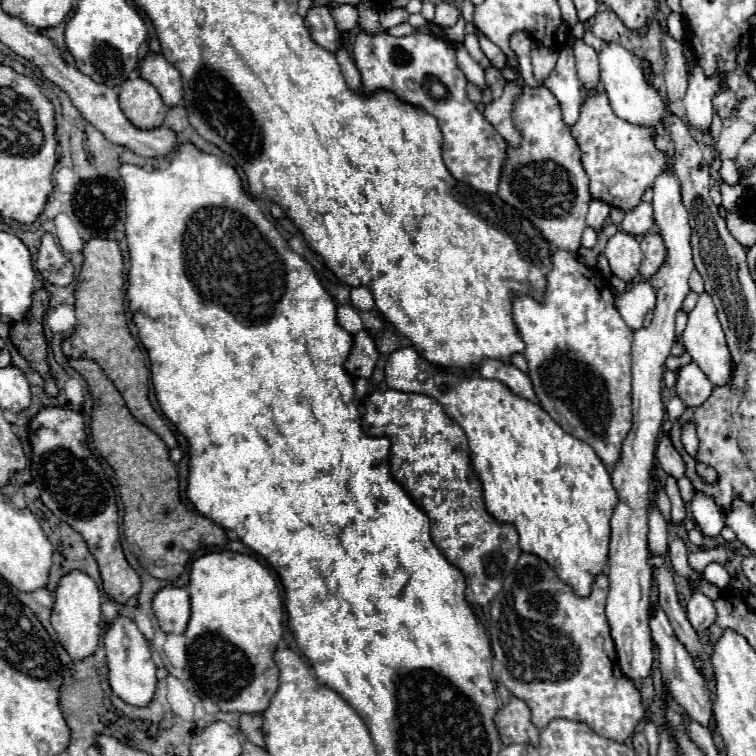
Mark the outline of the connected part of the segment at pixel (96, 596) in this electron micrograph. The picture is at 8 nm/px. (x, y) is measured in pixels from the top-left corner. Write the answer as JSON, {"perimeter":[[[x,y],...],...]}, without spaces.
{"perimeter":[[[72,571],[66,577],[62,577],[58,589],[56,589],[56,601],[52,609],[52,627],[58,633],[60,643],[68,651],[68,655],[74,661],[82,661],[96,653],[98,641],[102,635],[102,611],[100,611],[100,589],[98,585],[82,571]]]}

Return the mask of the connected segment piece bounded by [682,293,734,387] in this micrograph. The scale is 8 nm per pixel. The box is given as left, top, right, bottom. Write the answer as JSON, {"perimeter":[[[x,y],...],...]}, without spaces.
{"perimeter":[[[702,293],[694,311],[690,311],[688,325],[686,325],[686,331],[682,335],[682,343],[684,343],[686,351],[690,353],[692,361],[706,373],[706,377],[712,381],[712,385],[722,387],[722,385],[730,383],[730,379],[734,375],[734,363],[732,363],[732,355],[730,355],[730,349],[728,349],[726,339],[724,339],[722,325],[716,317],[716,307],[714,307],[712,297],[708,293]]]}

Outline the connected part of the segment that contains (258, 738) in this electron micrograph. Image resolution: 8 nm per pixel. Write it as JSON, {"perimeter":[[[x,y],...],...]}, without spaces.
{"perimeter":[[[242,715],[242,717],[240,717],[240,731],[242,731],[254,745],[264,747],[262,715]]]}

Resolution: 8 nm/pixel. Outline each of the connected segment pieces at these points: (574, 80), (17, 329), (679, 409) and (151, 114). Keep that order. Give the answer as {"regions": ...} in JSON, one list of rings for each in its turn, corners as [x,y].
{"regions":[[[[568,47],[559,51],[558,63],[556,63],[552,75],[544,81],[544,85],[560,101],[564,123],[574,125],[578,121],[578,113],[584,103],[584,93],[582,93],[582,85],[580,85],[578,73],[576,73],[574,55]]],[[[38,289],[34,293],[34,303],[32,303],[32,311],[24,321],[12,323],[10,329],[10,341],[14,343],[14,347],[20,351],[20,355],[30,363],[30,367],[34,371],[38,371],[44,379],[44,389],[48,395],[56,397],[58,395],[58,387],[50,375],[50,367],[48,367],[48,343],[44,337],[44,329],[42,329],[42,319],[44,313],[50,307],[50,295],[46,289]]],[[[672,397],[670,399],[670,403],[666,405],[666,409],[668,409],[668,417],[670,417],[670,421],[676,421],[676,419],[680,419],[680,415],[684,413],[684,403],[678,399],[678,397]]],[[[142,77],[128,79],[120,89],[120,107],[124,115],[140,129],[160,127],[168,107],[152,83]]]]}

